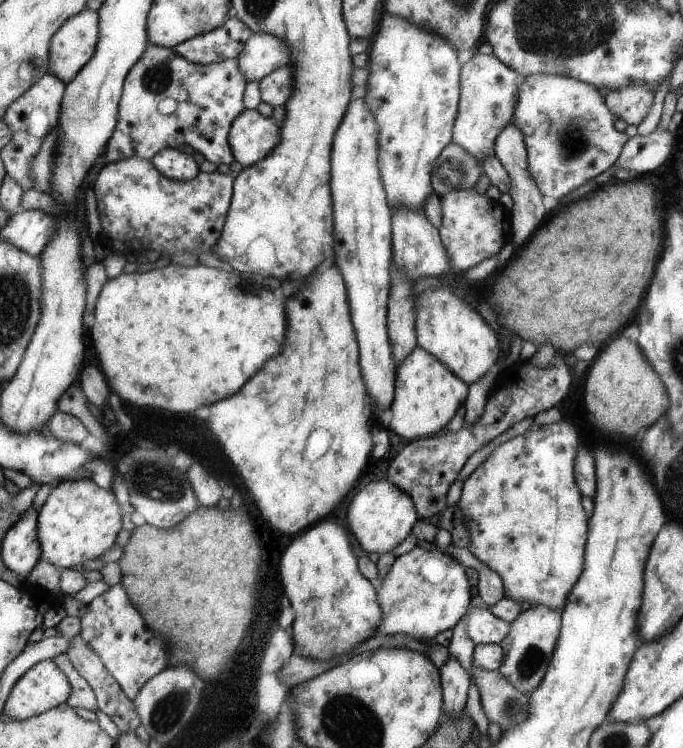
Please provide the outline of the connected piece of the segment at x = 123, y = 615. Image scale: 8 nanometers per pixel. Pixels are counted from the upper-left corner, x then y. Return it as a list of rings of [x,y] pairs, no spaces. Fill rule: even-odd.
[[[117,583],[99,594],[87,604],[87,612],[80,617],[80,636],[98,655],[109,674],[120,683],[129,699],[135,698],[139,688],[168,666],[167,654],[161,640],[145,628],[139,611]]]

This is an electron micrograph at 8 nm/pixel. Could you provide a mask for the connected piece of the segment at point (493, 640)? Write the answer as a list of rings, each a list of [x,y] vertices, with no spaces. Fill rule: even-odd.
[[[473,608],[465,616],[465,634],[469,636],[469,640],[472,640],[474,645],[499,644],[509,632],[509,626],[511,624],[499,620],[485,608]]]

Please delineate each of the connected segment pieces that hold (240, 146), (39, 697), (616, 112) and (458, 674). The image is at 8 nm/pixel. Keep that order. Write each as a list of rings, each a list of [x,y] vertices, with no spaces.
[[[255,109],[241,110],[229,126],[229,148],[234,160],[243,167],[253,166],[268,156],[279,140],[278,123],[272,118],[261,116]]]
[[[43,659],[28,668],[13,684],[1,714],[9,716],[11,720],[25,720],[44,713],[57,704],[65,703],[70,692],[71,685],[65,678],[64,671],[53,662],[53,659]]]
[[[645,84],[619,86],[606,91],[605,102],[615,118],[637,126],[647,116],[653,104],[653,94],[654,91]]]
[[[449,656],[443,666],[438,667],[441,674],[441,686],[444,688],[444,718],[457,720],[463,714],[467,688],[469,688],[469,674],[461,668],[461,664]]]

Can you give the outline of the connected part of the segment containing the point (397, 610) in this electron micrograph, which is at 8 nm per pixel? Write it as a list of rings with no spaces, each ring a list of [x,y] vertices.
[[[438,529],[433,542],[429,545],[418,544],[413,546],[409,552],[400,554],[393,560],[389,572],[381,580],[380,585],[375,588],[377,602],[381,608],[381,622],[373,636],[393,636],[393,634],[407,634],[416,641],[430,640],[437,632],[453,628],[459,618],[469,608],[469,584],[467,576],[463,572],[464,562],[453,558],[450,548],[453,547],[452,535],[449,531]]]

